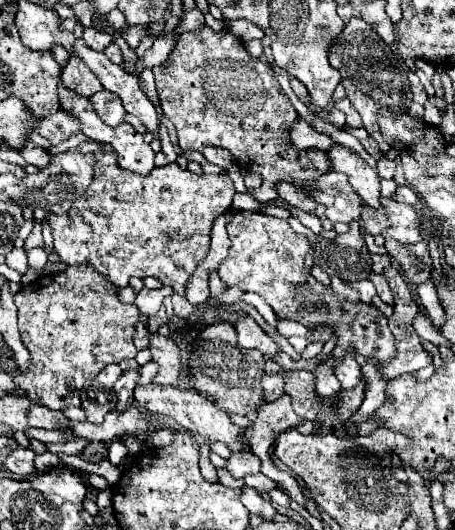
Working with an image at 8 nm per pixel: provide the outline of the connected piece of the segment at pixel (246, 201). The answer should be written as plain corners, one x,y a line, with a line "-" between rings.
236,192
233,197
232,205
234,208
238,208
240,210
256,211
260,209
258,203
248,192
245,193

